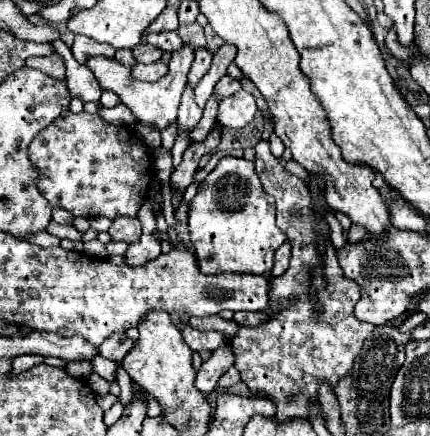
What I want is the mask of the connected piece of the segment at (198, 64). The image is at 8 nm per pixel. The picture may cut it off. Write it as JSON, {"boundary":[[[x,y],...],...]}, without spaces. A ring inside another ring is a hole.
{"boundary":[[[207,48],[195,50],[195,60],[191,64],[191,72],[189,72],[187,84],[191,84],[191,88],[195,88],[195,84],[205,76],[209,66],[211,66],[211,54],[207,52]]]}

